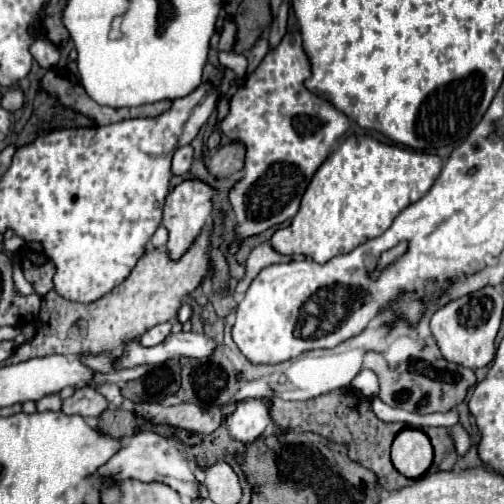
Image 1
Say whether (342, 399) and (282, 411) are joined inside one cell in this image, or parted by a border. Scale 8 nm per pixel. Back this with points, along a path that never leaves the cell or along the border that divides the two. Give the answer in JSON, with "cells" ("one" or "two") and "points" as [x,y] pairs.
{"cells":"one","points":[[313,410]]}

